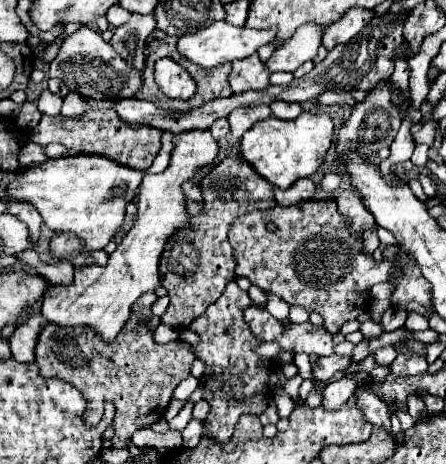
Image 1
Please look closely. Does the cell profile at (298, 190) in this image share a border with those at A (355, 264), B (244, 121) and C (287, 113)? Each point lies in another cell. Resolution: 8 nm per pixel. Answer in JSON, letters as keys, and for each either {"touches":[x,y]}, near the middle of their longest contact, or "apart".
{"A":{"touches":[294,204]},"B":"apart","C":"apart"}

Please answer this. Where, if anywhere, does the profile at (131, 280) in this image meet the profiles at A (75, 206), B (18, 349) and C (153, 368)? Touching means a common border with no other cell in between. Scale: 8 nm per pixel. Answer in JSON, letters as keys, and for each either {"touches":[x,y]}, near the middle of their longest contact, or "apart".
{"A":{"touches":[139,186]},"B":{"touches":[42,314]},"C":{"touches":[97,331]}}

